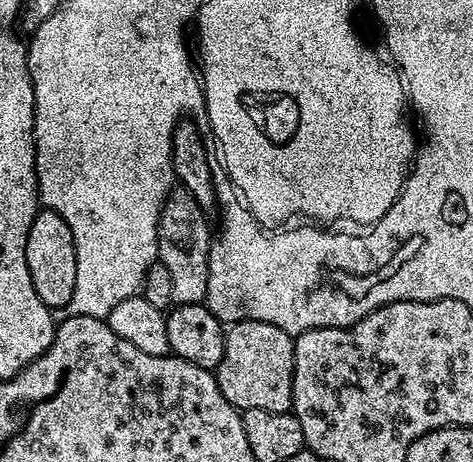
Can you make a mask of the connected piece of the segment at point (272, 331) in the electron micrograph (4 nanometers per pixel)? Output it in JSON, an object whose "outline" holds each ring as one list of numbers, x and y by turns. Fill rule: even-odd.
{"outline":[[237,320,226,329,223,341,225,354,213,371,217,386,227,401,243,412,291,412,295,337,277,326,269,326,269,322]]}

